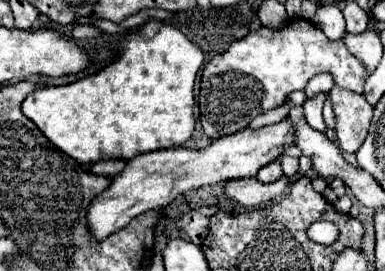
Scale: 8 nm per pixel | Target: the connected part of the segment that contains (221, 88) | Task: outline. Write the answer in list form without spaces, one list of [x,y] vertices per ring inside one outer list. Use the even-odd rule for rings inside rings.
[[[290,19],[280,29],[260,27],[258,31],[246,35],[244,39],[234,41],[228,47],[228,51],[224,51],[222,55],[216,55],[212,61],[206,63],[202,71],[202,83],[200,83],[200,123],[204,133],[216,139],[244,129],[256,115],[264,113],[266,109],[280,107],[292,91],[304,89],[308,79],[318,73],[330,73],[334,77],[336,87],[352,89],[354,93],[364,93],[364,83],[368,79],[368,71],[364,63],[352,57],[342,41],[328,39],[324,31],[320,31],[306,19]]]

